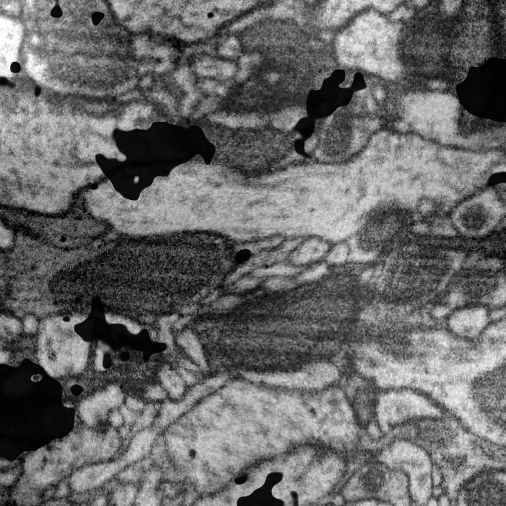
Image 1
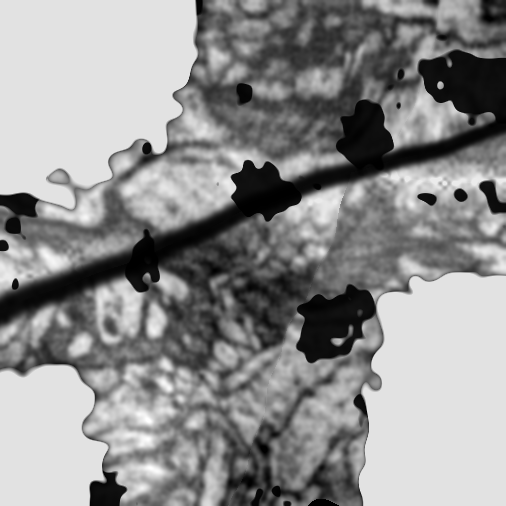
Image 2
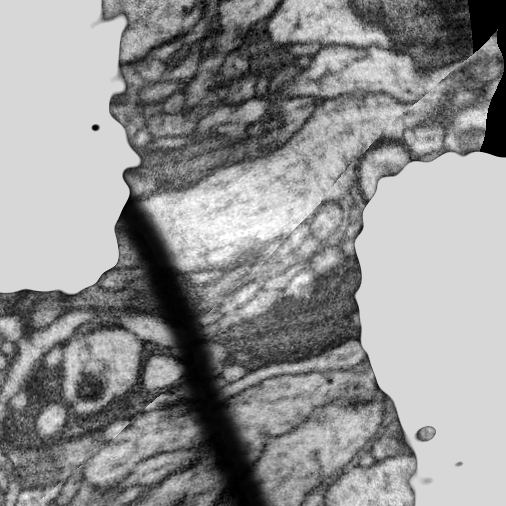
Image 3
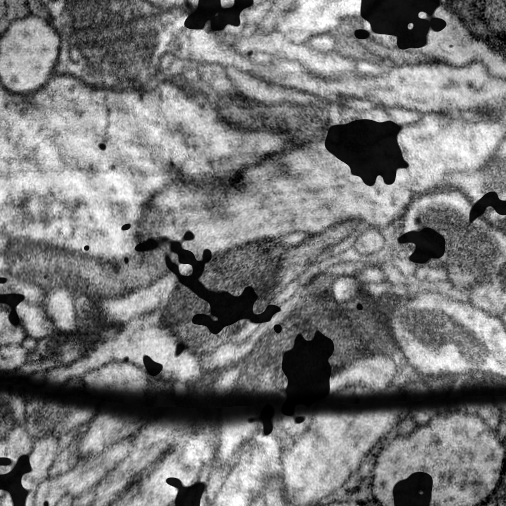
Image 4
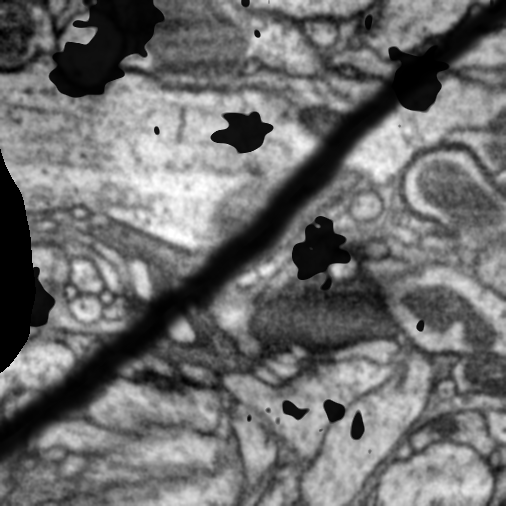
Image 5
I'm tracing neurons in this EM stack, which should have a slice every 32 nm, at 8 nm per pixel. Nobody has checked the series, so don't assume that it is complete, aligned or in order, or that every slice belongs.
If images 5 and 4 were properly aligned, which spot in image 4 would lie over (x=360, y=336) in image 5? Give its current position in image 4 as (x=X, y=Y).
(x=357, y=355)

